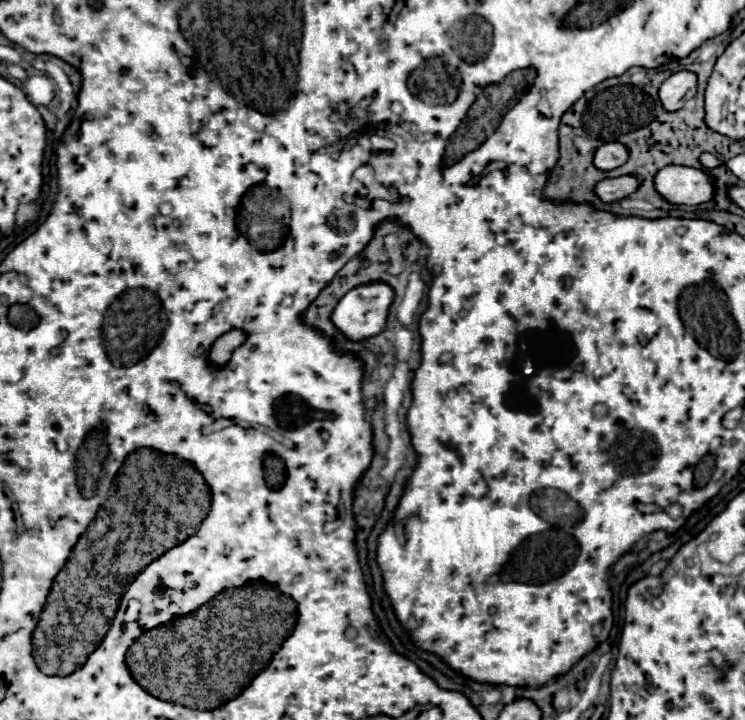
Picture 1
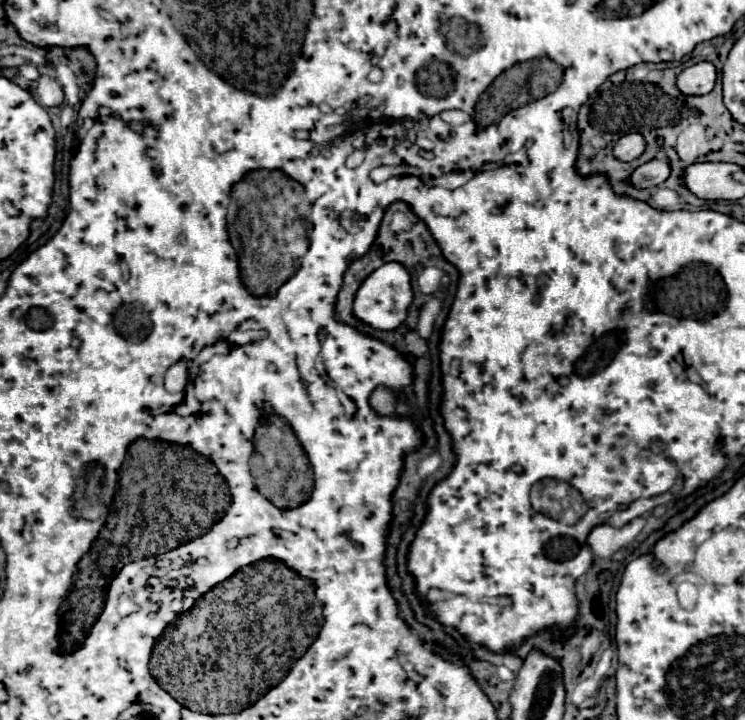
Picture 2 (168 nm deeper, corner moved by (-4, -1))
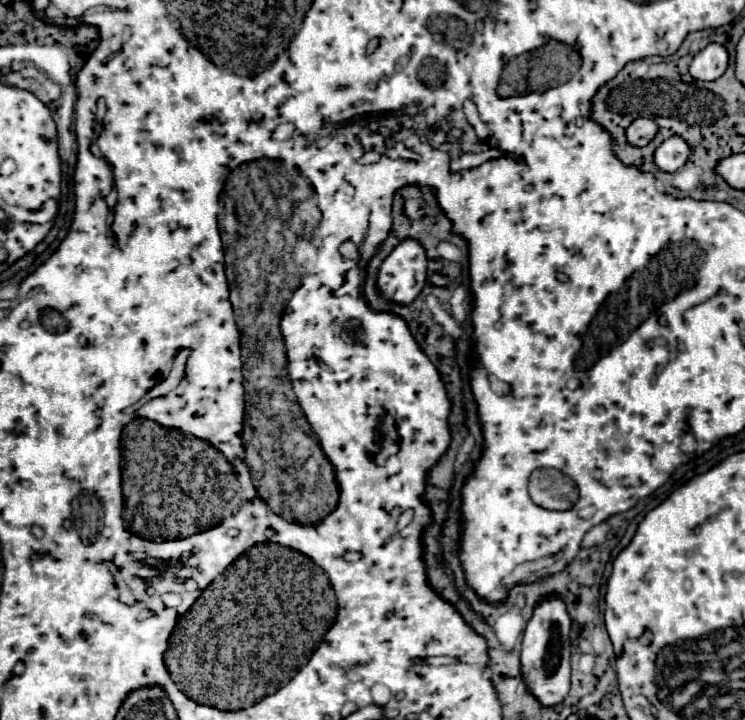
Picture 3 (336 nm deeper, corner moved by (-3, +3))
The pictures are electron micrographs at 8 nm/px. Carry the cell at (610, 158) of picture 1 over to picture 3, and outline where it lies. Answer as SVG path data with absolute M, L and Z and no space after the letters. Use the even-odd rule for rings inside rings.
M635 119L627 131L625 131L625 137L627 137L627 143L633 145L633 147L645 147L653 137L655 137L655 121L653 119Z

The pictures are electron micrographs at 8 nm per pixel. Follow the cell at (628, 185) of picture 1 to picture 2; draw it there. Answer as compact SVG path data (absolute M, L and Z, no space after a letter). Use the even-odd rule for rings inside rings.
M652 159L634 171L630 181L636 187L658 187L670 177L670 171L668 159Z

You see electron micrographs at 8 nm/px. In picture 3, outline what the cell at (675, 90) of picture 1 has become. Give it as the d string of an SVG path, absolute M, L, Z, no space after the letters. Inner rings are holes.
M713 43L693 57L689 65L689 73L697 81L715 81L725 73L727 63L729 63L729 55L725 47Z

